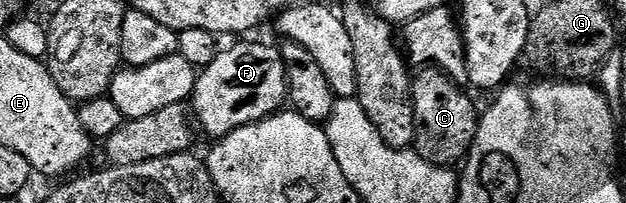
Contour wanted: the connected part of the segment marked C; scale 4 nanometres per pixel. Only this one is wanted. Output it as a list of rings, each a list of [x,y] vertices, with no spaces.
[[[423,68],[413,77],[412,95],[414,98],[414,143],[413,151],[430,164],[454,166],[454,163],[465,161],[470,154],[470,147],[478,133],[480,123],[480,108],[470,101],[467,89],[461,84],[453,84],[444,73],[436,68]]]

